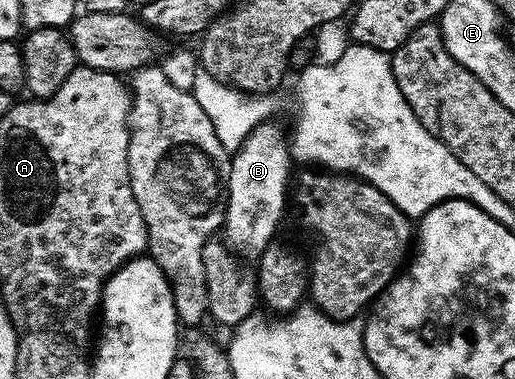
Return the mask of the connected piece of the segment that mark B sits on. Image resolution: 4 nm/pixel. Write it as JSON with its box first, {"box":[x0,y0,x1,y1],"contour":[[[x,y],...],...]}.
{"box":[223,123,291,258],"contour":[[[273,123],[258,126],[232,154],[227,166],[223,237],[234,250],[241,249],[242,258],[260,258],[261,252],[276,238],[273,236],[277,233],[277,224],[285,213],[285,192],[291,189],[289,165],[286,134],[281,134]]]}

